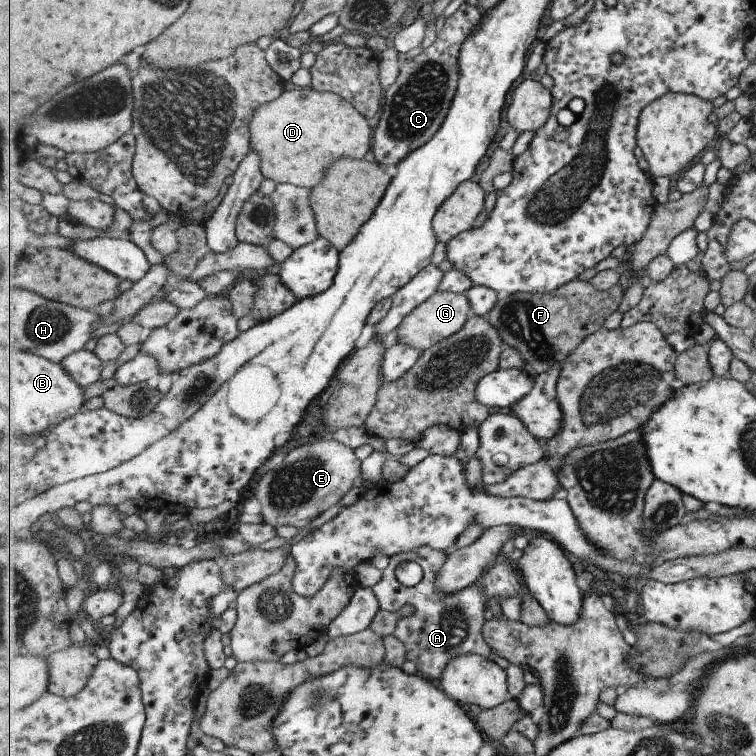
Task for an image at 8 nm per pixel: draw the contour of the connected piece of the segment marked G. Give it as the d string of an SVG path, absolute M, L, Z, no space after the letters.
M437 291L428 301L422 302L409 316L405 317L400 329L396 330L398 342L419 349L422 353L432 346L457 334L469 320L472 304L466 293L450 293Z

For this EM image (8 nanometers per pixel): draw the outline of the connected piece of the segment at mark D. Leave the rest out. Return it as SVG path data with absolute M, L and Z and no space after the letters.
M311 87L284 91L281 97L259 108L250 124L250 148L259 155L265 179L313 189L327 169L340 158L371 156L373 130L365 116L341 96Z

